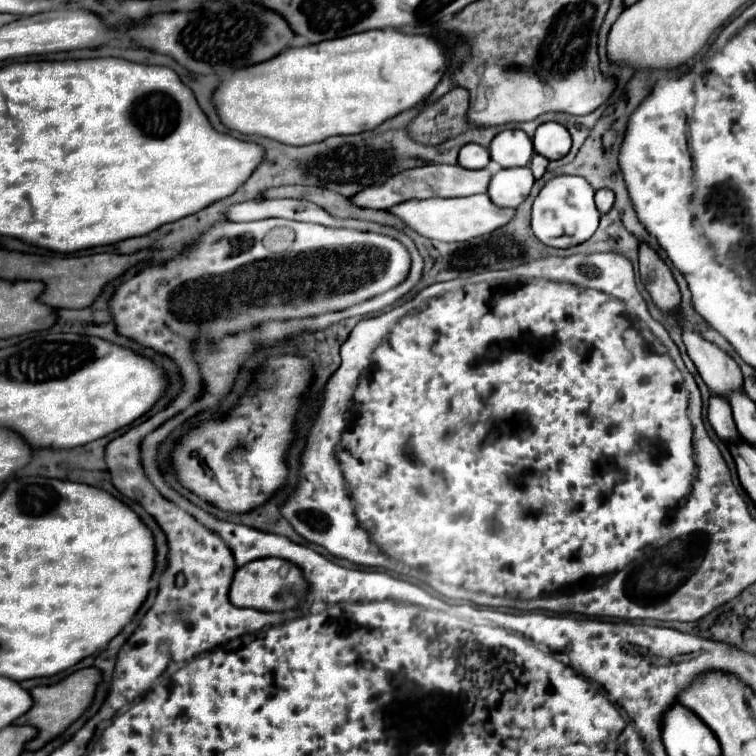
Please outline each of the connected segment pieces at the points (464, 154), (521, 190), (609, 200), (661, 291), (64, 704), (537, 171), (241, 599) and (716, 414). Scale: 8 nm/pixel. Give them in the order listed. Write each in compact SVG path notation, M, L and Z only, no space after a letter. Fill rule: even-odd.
M465 144L459 152L459 166L463 168L485 168L489 160L489 150L479 144Z
M527 166L499 170L491 178L487 194L497 206L517 208L529 196L533 182L535 178L531 176L531 170Z
M607 188L597 190L597 194L595 194L595 204L597 204L597 208L599 208L601 214L607 214L607 212L611 210L613 202L615 202L615 194L613 194L611 190L607 190Z
M641 242L639 246L639 274L653 302L661 310L675 312L679 308L681 294L677 282L671 276L671 270L659 258L659 254L653 248L649 248L645 242Z
M85 668L85 670L77 670L77 672L69 674L67 678L63 678L57 684L31 688L29 692L33 698L33 706L25 716L21 716L17 720L17 724L29 724L29 726L37 728L37 736L25 744L25 750L35 752L35 750L43 748L47 742L51 742L53 738L57 738L59 734L63 734L91 706L97 684L99 684L99 670Z
M535 154L535 156L531 158L529 168L533 170L533 176L535 176L535 178L541 178L541 176L543 176L543 172L545 172L545 168L547 168L547 164L549 164L549 160L547 160L545 156Z
M261 558L235 570L229 590L229 600L233 606L239 608L277 612L277 610L295 608L303 600L305 590L307 590L307 582L303 580L303 574L295 564L281 558Z
M711 394L707 418L721 440L735 440L735 436L739 436L735 422L733 422L733 416L731 416L731 408L723 396Z

